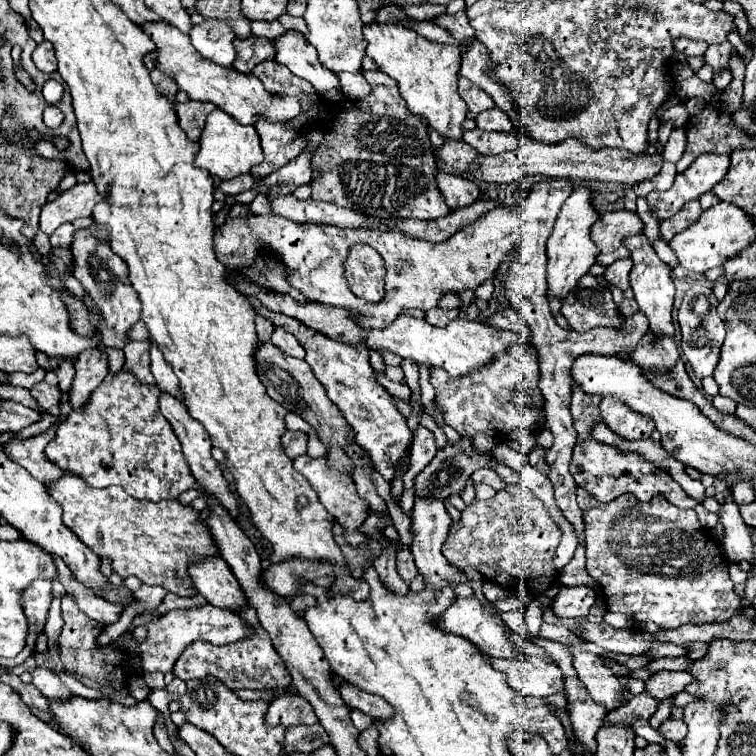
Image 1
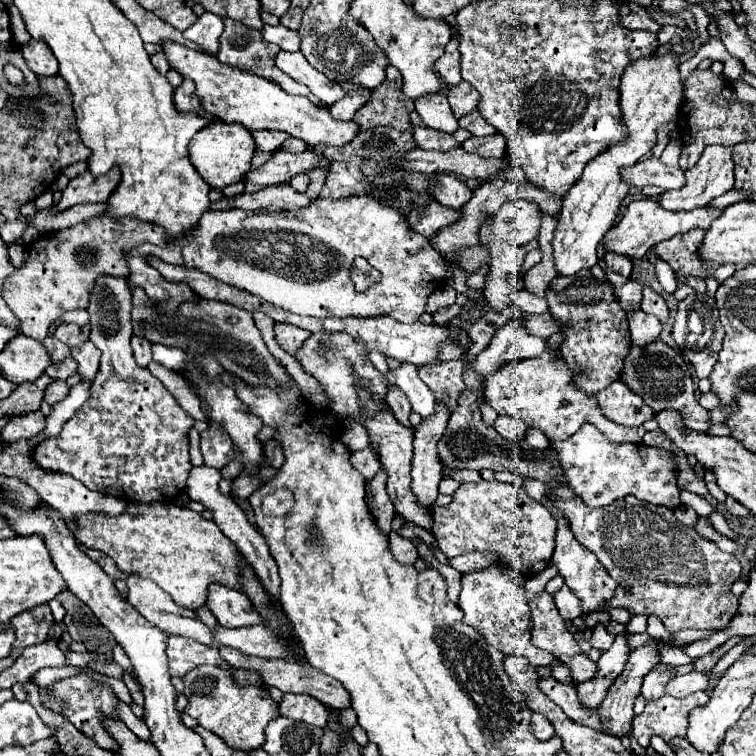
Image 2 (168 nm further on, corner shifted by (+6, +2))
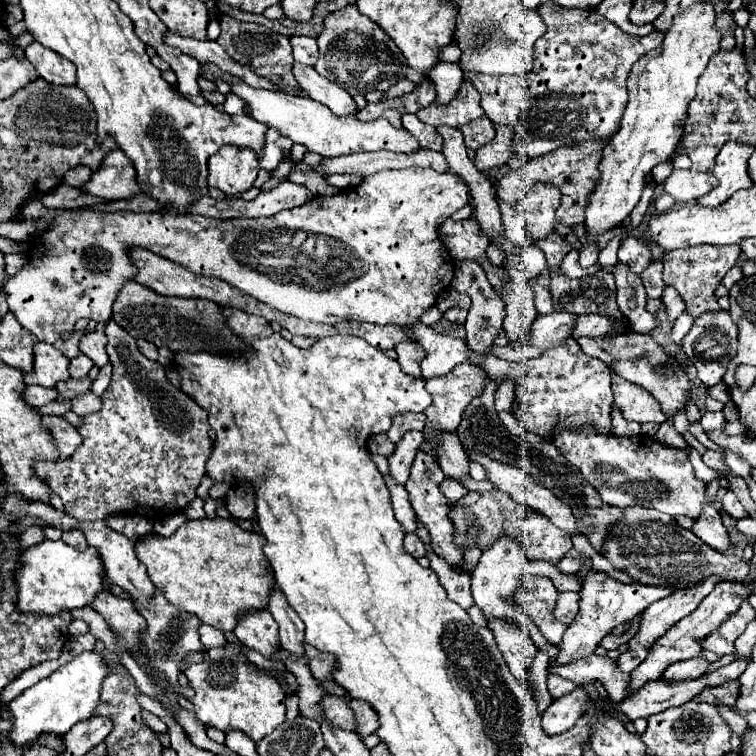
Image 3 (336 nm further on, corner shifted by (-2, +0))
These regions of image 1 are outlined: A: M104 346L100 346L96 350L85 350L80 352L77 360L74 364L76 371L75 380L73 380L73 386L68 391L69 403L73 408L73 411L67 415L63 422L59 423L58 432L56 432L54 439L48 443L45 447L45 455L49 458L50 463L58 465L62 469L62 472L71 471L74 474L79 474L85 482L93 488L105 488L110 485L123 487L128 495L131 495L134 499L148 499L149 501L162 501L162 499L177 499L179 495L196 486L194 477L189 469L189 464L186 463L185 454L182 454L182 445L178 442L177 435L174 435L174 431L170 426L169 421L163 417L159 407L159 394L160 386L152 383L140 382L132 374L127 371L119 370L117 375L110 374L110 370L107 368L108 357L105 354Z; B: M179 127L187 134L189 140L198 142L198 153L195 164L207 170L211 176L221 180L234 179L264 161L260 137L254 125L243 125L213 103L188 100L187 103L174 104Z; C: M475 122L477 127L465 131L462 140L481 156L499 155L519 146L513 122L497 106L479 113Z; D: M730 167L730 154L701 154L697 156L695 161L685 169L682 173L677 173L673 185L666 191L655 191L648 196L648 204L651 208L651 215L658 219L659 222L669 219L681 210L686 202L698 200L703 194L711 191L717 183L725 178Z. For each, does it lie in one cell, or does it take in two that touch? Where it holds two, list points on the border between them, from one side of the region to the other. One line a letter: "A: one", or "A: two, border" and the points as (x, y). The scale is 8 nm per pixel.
A: two, border (109, 374), (92, 391), (88, 401), (80, 409), (73, 410)
B: two, border (215, 107), (205, 119), (197, 139), (198, 141)
C: two, border (476, 127), (488, 131), (513, 132)
D: one

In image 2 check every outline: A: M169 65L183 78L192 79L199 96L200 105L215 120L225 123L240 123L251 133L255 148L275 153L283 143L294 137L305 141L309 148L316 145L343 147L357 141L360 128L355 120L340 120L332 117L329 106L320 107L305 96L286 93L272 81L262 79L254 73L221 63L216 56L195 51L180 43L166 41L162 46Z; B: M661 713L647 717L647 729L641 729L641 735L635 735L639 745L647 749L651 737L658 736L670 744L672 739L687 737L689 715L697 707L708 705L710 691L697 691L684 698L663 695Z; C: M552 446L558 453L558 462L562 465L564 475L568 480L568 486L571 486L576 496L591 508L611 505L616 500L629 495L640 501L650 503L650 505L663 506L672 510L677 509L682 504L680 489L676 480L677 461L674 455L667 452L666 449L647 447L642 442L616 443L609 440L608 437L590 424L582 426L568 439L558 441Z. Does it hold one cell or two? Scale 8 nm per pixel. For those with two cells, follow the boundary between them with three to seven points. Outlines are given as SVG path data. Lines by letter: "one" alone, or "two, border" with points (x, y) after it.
A: two, border (250, 132), (253, 129), (271, 129), (282, 130), (290, 135)
B: one
C: one

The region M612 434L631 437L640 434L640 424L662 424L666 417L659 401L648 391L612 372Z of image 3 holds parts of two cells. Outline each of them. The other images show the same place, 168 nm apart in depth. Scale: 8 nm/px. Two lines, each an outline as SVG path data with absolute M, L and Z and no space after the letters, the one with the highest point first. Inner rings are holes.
M612 372L611 378L614 408L617 408L626 421L637 424L645 422L662 424L666 421L659 401L643 387L627 381L614 372Z
M612 408L612 434L621 437L631 437L640 434L640 424L626 421L617 408Z

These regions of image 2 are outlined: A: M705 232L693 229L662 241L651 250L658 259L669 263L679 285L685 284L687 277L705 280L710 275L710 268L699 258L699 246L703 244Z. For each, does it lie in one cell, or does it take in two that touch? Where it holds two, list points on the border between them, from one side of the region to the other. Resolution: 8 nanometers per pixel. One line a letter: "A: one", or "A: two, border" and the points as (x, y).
A: one

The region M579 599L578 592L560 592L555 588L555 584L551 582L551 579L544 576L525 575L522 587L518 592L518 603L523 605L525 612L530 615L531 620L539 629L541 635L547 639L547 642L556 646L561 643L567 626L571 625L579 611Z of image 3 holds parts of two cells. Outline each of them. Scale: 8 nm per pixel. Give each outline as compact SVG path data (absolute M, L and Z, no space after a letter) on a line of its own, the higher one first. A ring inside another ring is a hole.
M525 575L518 592L518 603L523 605L547 642L556 646L567 630L567 625L560 623L554 615L559 594L549 577L535 575Z
M560 592L556 600L555 618L560 623L565 623L567 626L571 625L579 611L579 599L578 592Z

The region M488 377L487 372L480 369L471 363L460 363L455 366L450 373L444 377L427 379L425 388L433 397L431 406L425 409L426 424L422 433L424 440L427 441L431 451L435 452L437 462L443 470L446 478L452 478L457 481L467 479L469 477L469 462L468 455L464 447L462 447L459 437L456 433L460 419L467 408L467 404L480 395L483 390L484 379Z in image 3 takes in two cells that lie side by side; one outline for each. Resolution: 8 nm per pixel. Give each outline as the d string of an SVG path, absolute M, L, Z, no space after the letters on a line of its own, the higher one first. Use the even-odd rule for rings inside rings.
M460 363L455 366L450 373L444 375L444 377L427 379L425 388L429 391L433 397L433 403L431 406L425 409L426 424L422 433L424 440L427 441L431 451L435 452L438 456L439 447L441 447L441 438L446 433L456 432L457 426L459 426L460 419L467 408L467 404L480 395L483 390L484 379L488 377L487 372L480 369L476 365L471 363Z
M456 432L446 433L442 436L437 462L446 478L461 481L461 479L469 477L470 460Z

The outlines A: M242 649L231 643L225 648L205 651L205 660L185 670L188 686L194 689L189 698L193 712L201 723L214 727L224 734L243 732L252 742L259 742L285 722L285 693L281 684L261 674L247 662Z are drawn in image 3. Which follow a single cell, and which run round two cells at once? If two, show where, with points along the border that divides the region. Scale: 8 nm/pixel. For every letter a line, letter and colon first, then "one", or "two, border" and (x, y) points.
A: one

